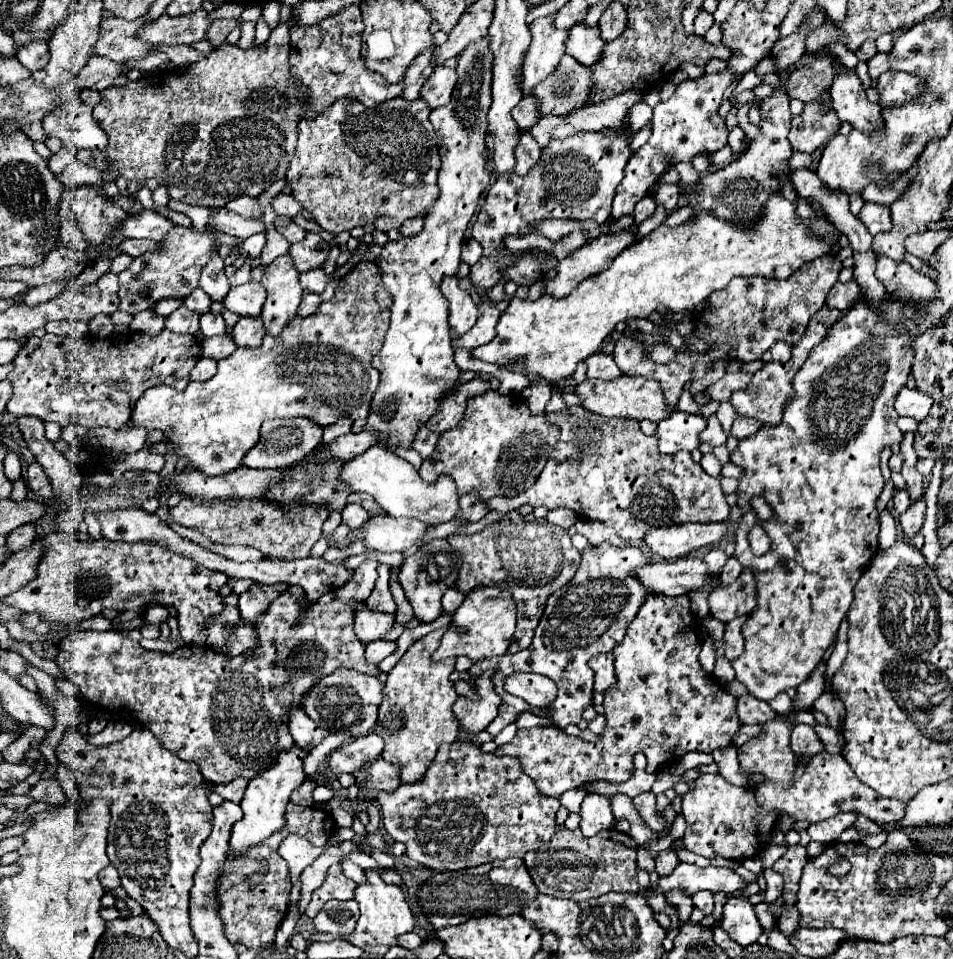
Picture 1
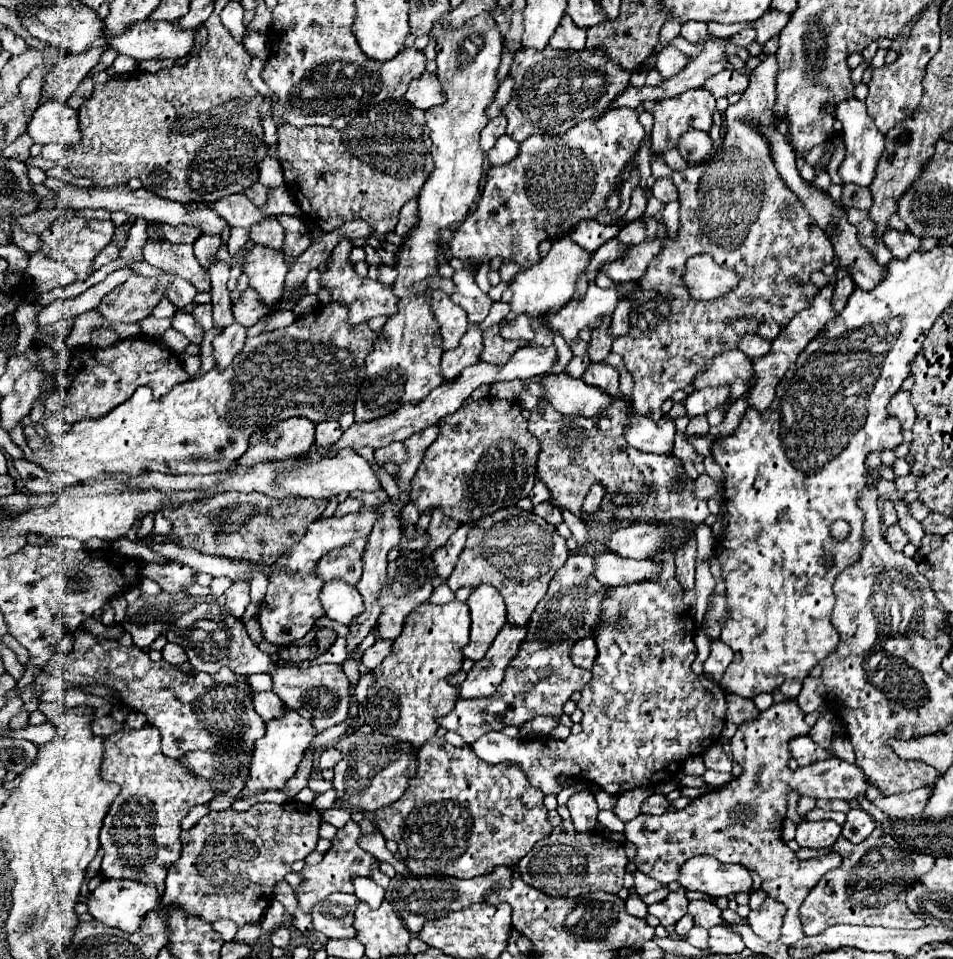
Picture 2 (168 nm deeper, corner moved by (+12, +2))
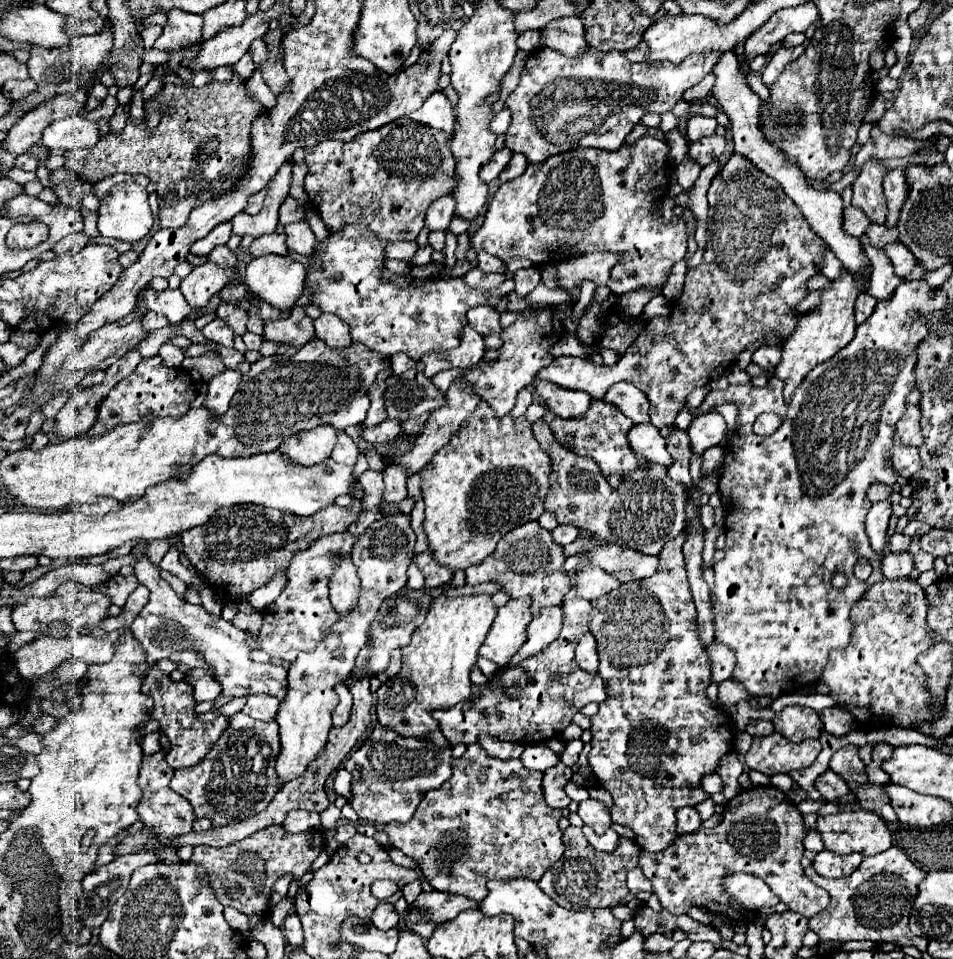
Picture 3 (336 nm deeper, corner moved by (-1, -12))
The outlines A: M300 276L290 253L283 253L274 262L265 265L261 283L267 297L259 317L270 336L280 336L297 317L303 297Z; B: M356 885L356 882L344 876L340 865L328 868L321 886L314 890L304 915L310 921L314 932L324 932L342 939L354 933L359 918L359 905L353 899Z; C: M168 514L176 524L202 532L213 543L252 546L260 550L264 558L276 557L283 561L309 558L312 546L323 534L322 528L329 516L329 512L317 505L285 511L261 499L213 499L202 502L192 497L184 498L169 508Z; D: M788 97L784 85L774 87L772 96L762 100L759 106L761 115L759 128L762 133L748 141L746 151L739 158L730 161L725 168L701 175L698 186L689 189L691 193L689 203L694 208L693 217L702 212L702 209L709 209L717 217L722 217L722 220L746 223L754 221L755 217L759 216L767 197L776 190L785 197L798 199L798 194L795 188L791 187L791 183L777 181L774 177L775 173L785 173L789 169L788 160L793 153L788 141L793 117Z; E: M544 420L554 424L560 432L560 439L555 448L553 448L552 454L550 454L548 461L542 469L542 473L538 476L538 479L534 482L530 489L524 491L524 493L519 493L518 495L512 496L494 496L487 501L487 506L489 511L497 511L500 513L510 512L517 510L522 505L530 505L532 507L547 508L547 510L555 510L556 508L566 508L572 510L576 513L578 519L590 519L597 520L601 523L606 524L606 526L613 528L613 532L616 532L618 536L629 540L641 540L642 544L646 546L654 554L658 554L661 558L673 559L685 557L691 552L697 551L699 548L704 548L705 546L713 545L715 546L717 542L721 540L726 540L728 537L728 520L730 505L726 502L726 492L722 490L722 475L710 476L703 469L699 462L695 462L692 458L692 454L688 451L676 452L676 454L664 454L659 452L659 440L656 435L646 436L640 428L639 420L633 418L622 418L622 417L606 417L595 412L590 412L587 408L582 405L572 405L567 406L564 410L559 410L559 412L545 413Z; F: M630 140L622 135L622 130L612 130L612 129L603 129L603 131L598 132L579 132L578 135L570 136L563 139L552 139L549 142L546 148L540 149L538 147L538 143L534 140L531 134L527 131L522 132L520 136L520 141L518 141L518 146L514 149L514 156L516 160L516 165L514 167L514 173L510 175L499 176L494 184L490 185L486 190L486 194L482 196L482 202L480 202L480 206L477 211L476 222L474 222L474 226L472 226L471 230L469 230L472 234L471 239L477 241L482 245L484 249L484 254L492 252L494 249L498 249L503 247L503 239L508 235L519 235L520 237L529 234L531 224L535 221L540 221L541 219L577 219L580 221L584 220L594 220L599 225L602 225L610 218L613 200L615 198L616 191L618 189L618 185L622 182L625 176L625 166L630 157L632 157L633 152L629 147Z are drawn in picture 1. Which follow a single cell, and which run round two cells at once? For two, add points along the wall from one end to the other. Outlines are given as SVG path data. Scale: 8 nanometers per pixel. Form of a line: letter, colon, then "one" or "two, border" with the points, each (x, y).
A: one
B: two, border (352, 899), (329, 899), (309, 920)
C: one
D: one
E: two, border (726, 521), (685, 522), (674, 526), (653, 527), (644, 536), (642, 541)
F: two, border (542, 149), (537, 161), (525, 175), (514, 173)

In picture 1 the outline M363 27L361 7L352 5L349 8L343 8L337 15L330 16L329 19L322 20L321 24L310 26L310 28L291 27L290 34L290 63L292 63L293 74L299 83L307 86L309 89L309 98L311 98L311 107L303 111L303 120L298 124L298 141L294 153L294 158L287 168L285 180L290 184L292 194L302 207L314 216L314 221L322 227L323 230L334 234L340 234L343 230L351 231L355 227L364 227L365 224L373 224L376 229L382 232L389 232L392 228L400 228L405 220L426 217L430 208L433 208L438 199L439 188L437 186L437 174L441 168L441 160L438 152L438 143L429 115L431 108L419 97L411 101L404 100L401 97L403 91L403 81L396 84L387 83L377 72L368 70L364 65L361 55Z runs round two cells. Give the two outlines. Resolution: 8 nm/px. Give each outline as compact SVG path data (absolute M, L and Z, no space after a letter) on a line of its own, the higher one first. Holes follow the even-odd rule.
M352 5L343 8L337 15L322 20L321 24L310 28L291 27L290 63L293 74L299 83L309 89L311 107L303 111L303 119L315 118L323 109L330 106L334 99L349 96L368 108L385 104L390 99L401 96L403 81L396 84L387 83L377 72L368 70L361 55L363 27L361 7Z
M349 96L334 99L314 119L303 119L298 124L294 158L285 176L292 188L291 196L312 213L323 230L336 235L365 224L373 224L375 230L386 233L392 228L399 229L405 220L426 217L438 199L437 174L441 168L430 111L421 97L408 101L398 96L375 108L368 108Z

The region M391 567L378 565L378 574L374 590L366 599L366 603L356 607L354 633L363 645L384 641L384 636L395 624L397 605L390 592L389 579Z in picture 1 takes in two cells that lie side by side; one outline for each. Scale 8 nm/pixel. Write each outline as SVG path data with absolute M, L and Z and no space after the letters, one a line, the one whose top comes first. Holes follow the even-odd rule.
M386 564L378 565L378 574L374 590L366 599L366 606L373 611L383 612L384 614L395 614L397 605L394 601L392 593L390 592L389 579L391 567Z
M366 603L356 607L354 620L354 633L363 645L384 641L384 636L392 630L395 624L395 614L384 614L383 612L369 609Z

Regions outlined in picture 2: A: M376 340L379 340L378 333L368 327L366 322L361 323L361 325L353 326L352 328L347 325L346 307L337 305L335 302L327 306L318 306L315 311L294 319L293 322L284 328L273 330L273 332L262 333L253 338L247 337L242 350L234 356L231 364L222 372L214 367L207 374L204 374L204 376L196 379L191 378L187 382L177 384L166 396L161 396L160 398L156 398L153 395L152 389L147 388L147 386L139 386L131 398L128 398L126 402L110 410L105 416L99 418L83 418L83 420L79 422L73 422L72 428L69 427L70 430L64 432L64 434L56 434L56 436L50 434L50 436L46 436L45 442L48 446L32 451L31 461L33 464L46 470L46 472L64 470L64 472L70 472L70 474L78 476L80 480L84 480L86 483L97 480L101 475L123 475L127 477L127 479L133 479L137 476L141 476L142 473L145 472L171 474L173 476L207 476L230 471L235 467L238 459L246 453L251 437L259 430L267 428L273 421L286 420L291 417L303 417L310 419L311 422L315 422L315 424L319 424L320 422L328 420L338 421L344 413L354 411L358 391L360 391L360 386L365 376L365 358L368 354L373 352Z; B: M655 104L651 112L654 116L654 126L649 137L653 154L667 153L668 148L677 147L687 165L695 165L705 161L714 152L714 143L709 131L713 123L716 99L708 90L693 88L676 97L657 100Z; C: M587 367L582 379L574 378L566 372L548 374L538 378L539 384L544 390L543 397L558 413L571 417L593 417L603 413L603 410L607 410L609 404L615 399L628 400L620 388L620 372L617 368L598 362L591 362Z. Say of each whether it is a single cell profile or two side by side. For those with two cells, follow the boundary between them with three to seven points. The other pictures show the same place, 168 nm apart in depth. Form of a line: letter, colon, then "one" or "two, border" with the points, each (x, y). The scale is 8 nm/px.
A: one
B: two, border (708, 132), (703, 129), (690, 127), (677, 140), (677, 146)
C: two, border (580, 379), (593, 387), (599, 388), (608, 396), (615, 398)

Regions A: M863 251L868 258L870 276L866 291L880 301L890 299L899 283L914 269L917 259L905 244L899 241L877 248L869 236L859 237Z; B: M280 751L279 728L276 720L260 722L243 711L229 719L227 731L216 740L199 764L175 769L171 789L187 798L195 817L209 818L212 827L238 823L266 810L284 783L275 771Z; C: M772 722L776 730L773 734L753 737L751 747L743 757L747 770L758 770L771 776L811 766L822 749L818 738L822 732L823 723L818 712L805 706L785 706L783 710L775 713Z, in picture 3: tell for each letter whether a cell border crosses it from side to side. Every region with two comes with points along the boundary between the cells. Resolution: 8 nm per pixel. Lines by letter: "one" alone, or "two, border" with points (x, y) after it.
A: two, border (883, 249), (891, 262), (894, 273), (902, 278)
B: one
C: two, border (775, 731), (778, 731), (792, 742), (800, 742), (808, 738), (817, 739)

